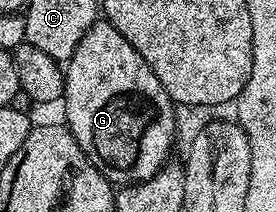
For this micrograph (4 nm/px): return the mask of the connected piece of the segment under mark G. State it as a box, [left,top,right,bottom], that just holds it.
[61,21,176,185]

